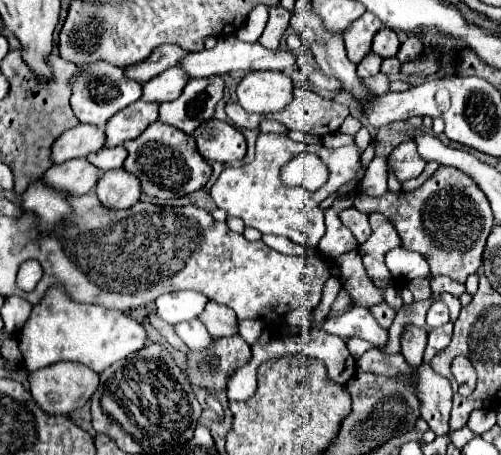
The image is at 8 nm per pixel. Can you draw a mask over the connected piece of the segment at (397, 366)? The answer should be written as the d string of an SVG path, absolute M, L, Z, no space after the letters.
M373 348L359 356L357 360L357 370L359 372L373 372L373 374L383 374L383 376L399 376L399 374L409 374L411 368L405 360L401 360L401 354L385 354L379 348Z

